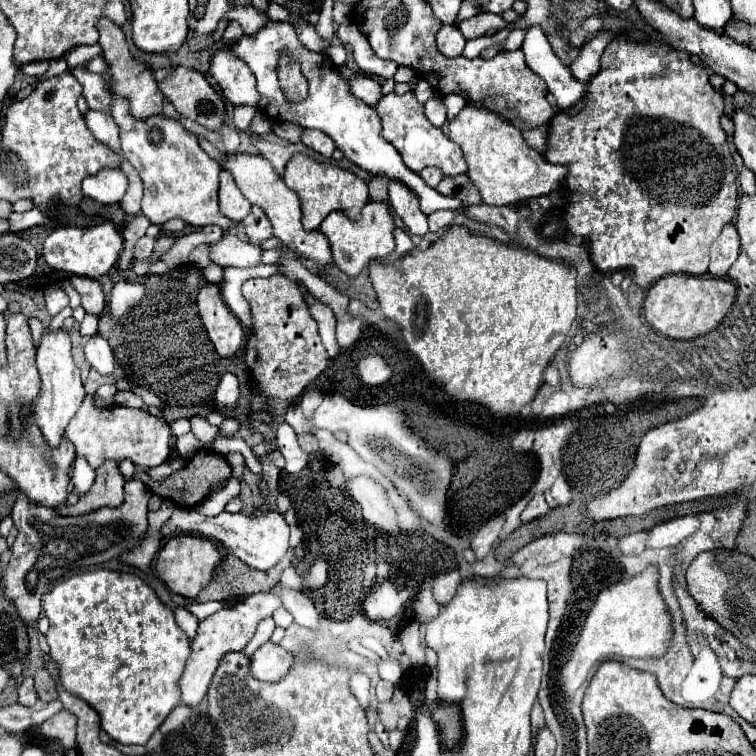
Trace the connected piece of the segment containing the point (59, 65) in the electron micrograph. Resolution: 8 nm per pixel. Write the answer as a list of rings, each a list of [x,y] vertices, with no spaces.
[[[65,58],[55,60],[55,62],[51,62],[51,64],[49,64],[49,70],[47,70],[45,74],[35,76],[35,82],[43,82],[43,80],[47,80],[47,78],[51,78],[51,76],[57,76],[57,74],[65,72],[67,68],[69,68],[69,66],[67,66],[67,60],[65,60]]]

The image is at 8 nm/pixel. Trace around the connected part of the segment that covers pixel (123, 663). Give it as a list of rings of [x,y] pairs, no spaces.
[[[96,567],[62,579],[43,598],[43,610],[49,618],[49,654],[59,662],[61,684],[99,712],[101,728],[113,740],[121,744],[145,744],[179,704],[179,678],[191,654],[189,636],[175,624],[171,608],[135,574]]]

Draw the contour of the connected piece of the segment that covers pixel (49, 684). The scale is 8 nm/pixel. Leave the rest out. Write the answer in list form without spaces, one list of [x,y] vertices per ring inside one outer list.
[[[39,670],[33,680],[35,680],[35,690],[39,694],[39,700],[43,702],[57,700],[57,688],[55,688],[53,678],[47,674],[47,670]]]

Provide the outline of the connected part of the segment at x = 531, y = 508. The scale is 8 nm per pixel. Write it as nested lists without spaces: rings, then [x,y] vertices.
[[[537,494],[537,496],[527,504],[527,508],[523,510],[521,522],[529,522],[529,520],[533,520],[533,518],[539,518],[539,516],[547,514],[547,512],[549,512],[549,506],[547,506],[543,494]]]

